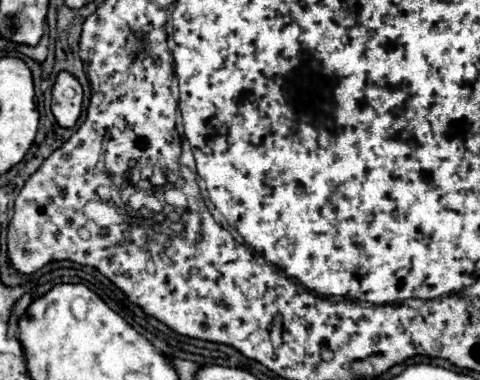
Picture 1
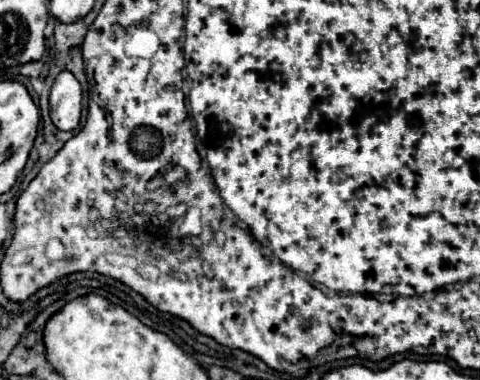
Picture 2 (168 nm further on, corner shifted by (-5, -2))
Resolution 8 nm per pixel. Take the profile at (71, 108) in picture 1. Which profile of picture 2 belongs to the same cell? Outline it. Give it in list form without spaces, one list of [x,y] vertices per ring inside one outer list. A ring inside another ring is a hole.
[[[63,70],[51,88],[49,96],[51,120],[59,130],[73,130],[81,118],[81,84],[73,74]]]

